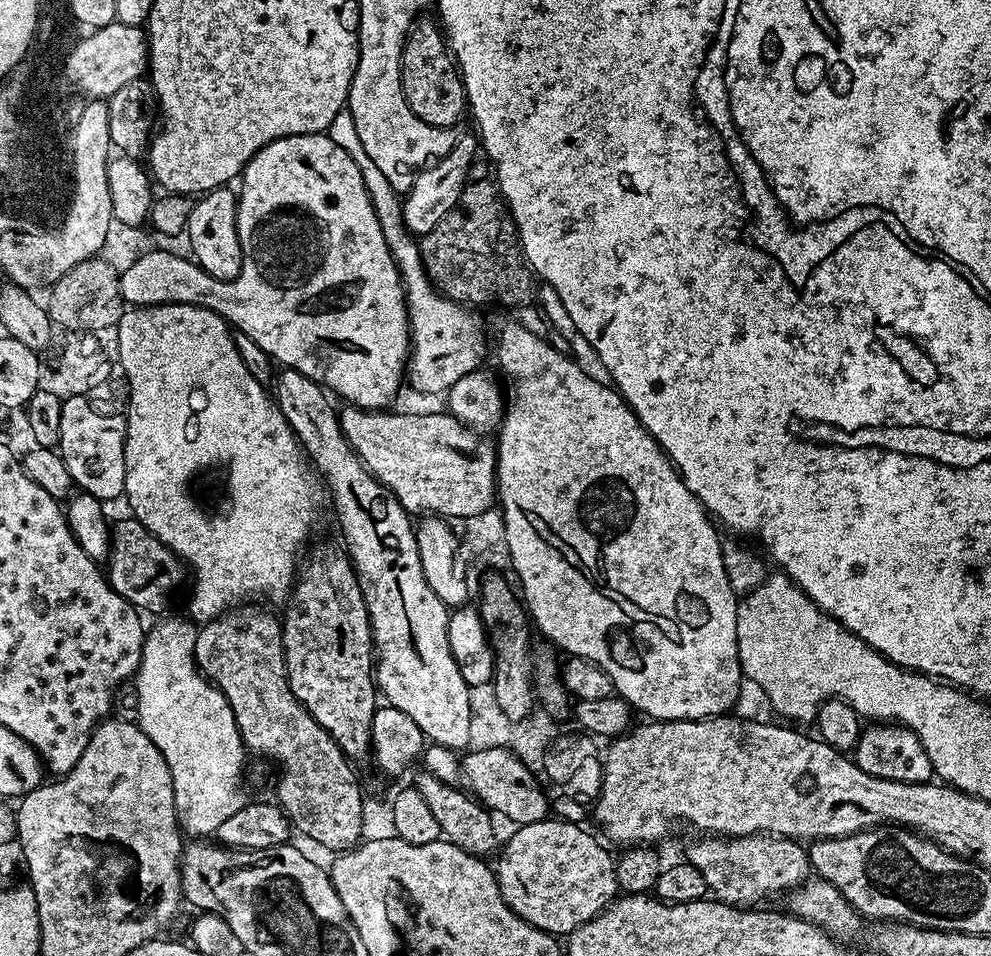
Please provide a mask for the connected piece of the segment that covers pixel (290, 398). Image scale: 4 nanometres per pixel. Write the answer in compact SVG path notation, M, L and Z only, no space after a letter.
M281 367L274 376L274 399L280 413L286 418L286 422L292 428L292 433L296 435L296 439L300 441L300 447L306 453L307 459L310 461L311 467L316 468L324 475L324 480L328 483L328 488L332 491L332 500L336 503L336 516L340 519L340 528L344 531L344 540L348 543L346 547L347 555L350 557L352 567L356 569L356 576L360 580L360 589L364 595L364 601L368 607L368 617L372 623L372 642L374 645L374 679L379 695L384 696L389 705L398 710L402 710L402 714L410 714L410 718L414 718L414 722L418 722L418 730L422 730L422 734L433 744L441 744L453 750L464 750L468 748L470 742L470 694L468 683L462 678L462 670L458 670L458 662L454 662L452 651L450 650L450 638L448 637L448 618L450 608L445 601L438 598L438 594L434 594L434 590L430 590L430 586L426 582L426 574L422 574L422 558L418 554L418 542L416 541L416 529L414 527L413 517L408 515L408 511L404 509L398 502L398 498L389 488L384 488L372 477L368 469L358 458L358 454L350 446L350 442L346 442L346 438L342 434L342 426L338 415L337 405L332 405L333 401L326 395L325 389L321 388L310 378L306 378L306 374L298 374L298 370L293 368Z

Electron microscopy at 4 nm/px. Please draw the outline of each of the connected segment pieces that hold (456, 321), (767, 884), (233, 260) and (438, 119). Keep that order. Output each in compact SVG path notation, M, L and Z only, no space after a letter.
M347 110L334 114L334 122L330 122L326 133L350 158L354 158L354 166L358 166L358 174L362 174L362 182L368 191L370 202L376 211L378 226L382 230L382 238L386 238L386 246L398 268L400 281L404 287L404 301L408 307L408 339L410 355L406 365L406 380L419 391L447 393L458 378L463 378L471 371L479 369L484 354L490 350L490 336L484 333L484 324L480 321L479 311L469 305L446 297L432 284L423 268L422 254L417 239L404 225L404 205L401 193L378 170L370 154L362 147L362 138L358 138L358 130L354 126L354 118Z
M708 834L703 838L696 839L700 840L694 841L688 848L687 863L702 870L702 878L706 878L709 893L724 904L732 904L736 908L756 908L763 905L760 904L763 900L768 900L771 896L778 895L779 892L787 894L809 879L808 848L801 841L789 840L786 836L771 834L737 836L735 838Z
M231 187L214 188L205 192L192 205L188 219L186 237L192 247L191 259L200 265L200 269L215 280L233 280L242 270L242 246L236 229L237 193Z
M426 12L417 15L407 34L400 52L400 85L407 105L422 122L430 126L453 129L467 109L464 81L447 48L439 23L428 15Z

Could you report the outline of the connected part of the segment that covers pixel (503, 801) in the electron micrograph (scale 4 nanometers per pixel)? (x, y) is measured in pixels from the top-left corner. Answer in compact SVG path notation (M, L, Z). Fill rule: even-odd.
M511 747L465 751L459 757L459 783L465 792L471 794L479 803L497 817L505 816L519 826L549 819L548 796L536 781L537 774L515 755Z

